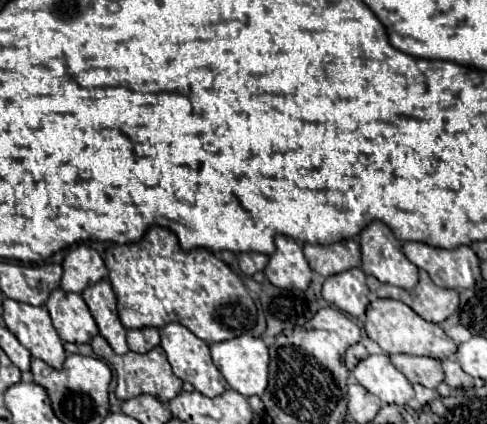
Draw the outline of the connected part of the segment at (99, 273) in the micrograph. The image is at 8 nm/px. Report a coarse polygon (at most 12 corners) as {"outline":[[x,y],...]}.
{"outline":[[76,245],[62,263],[64,291],[108,279],[100,253]]}

